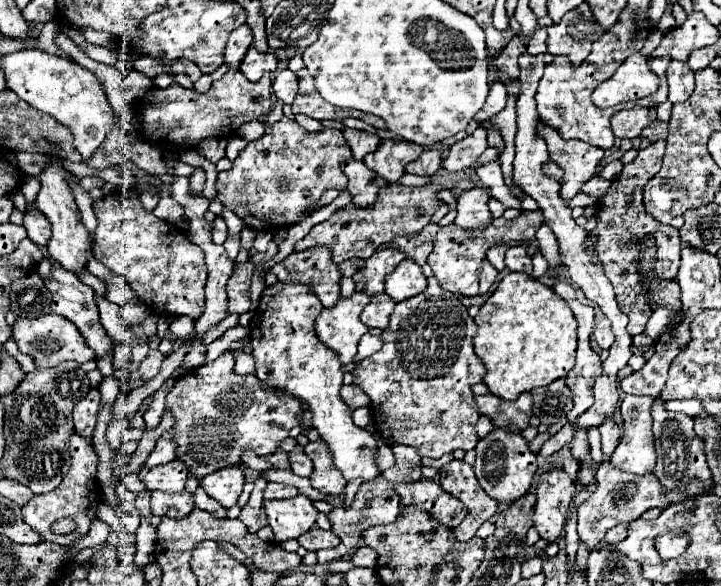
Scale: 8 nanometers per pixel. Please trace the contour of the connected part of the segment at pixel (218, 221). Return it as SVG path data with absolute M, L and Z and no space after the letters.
M217 216L217 218L213 222L212 228L212 239L215 244L223 244L228 236L227 226L223 218L221 216Z

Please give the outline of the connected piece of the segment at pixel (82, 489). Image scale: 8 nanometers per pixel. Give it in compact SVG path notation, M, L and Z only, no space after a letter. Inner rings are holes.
M74 434L70 438L70 454L72 454L72 466L68 470L68 476L64 476L62 484L58 488L54 488L52 492L48 492L48 494L34 496L22 508L22 516L28 522L28 526L32 526L42 536L42 540L54 542L54 544L60 544L60 546L74 544L78 538L82 538L82 536L88 534L92 520L96 520L96 508L102 502L102 492L100 492L100 486L98 486L98 480L96 480L98 456L96 456L90 440L84 440L80 434ZM66 516L70 516L70 518L74 518L78 522L76 532L72 532L68 536L54 534L52 532L52 524L56 520L60 520L60 518L66 518Z

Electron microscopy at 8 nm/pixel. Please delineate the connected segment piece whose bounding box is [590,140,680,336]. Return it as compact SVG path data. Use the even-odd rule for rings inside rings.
M658 140L654 144L650 144L644 150L638 150L638 156L624 166L622 174L612 180L610 190L604 194L604 198L598 202L598 212L596 212L596 228L590 232L592 236L596 236L594 242L594 250L604 266L604 272L608 276L608 280L614 286L616 292L616 300L620 310L630 318L628 324L628 332L630 336L642 334L646 328L646 322L652 314L650 308L650 298L648 298L648 288L646 288L646 276L640 274L638 262L638 248L636 248L636 240L644 238L644 236L652 236L656 242L656 268L652 268L654 276L652 278L660 278L660 280L674 280L676 272L678 272L678 264L680 264L680 236L678 230L672 226L664 226L658 220L654 220L652 216L648 216L648 212L644 210L642 204L642 188L648 184L648 180L658 174L660 166L662 166L662 156L664 156L664 140Z

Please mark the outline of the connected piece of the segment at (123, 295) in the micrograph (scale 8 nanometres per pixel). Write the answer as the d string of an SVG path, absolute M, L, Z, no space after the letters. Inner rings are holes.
M92 254L88 258L86 268L88 268L90 274L98 276L106 284L106 298L110 302L114 302L118 306L124 306L126 302L130 302L136 296L136 292L132 292L132 286L128 284L128 280L124 280L120 274L112 272L112 270L108 270L106 266L102 266Z

